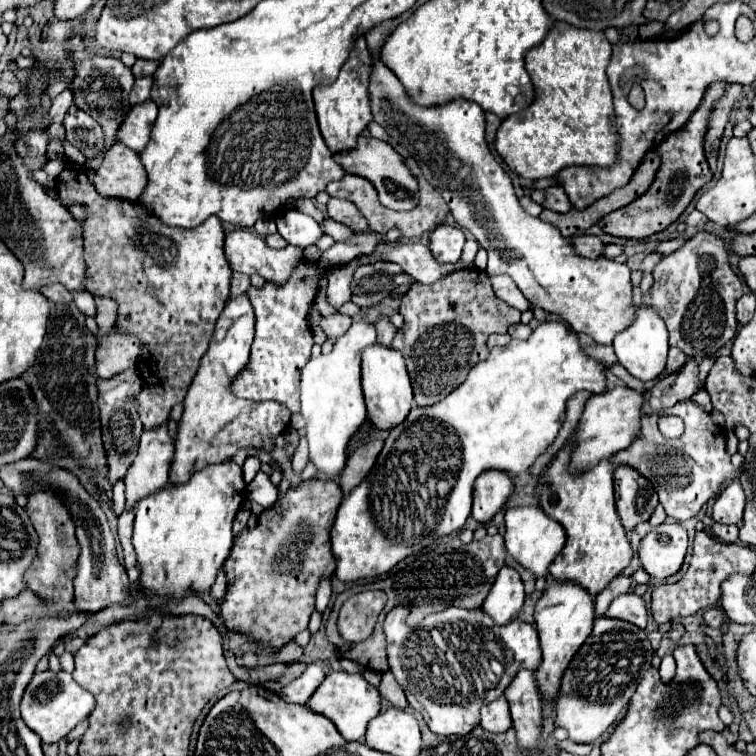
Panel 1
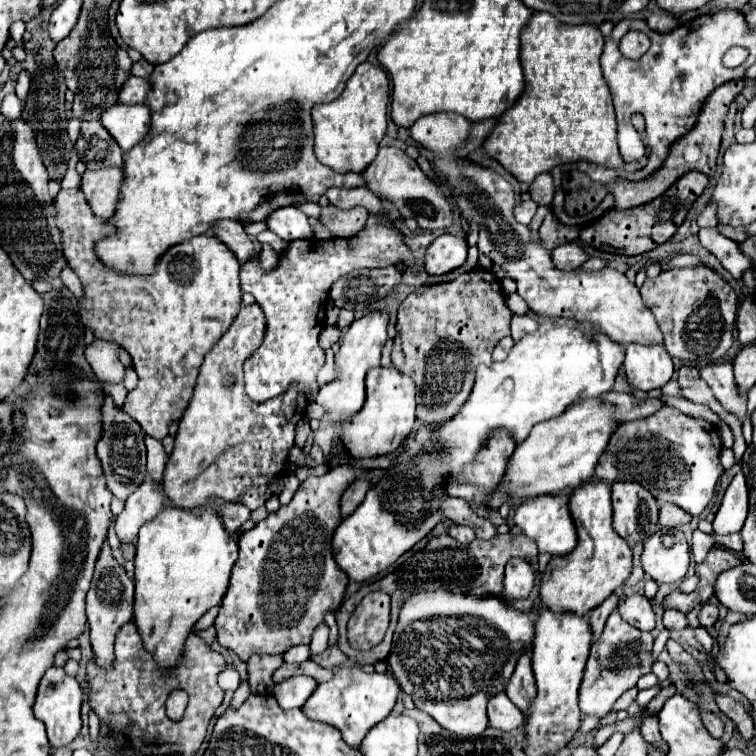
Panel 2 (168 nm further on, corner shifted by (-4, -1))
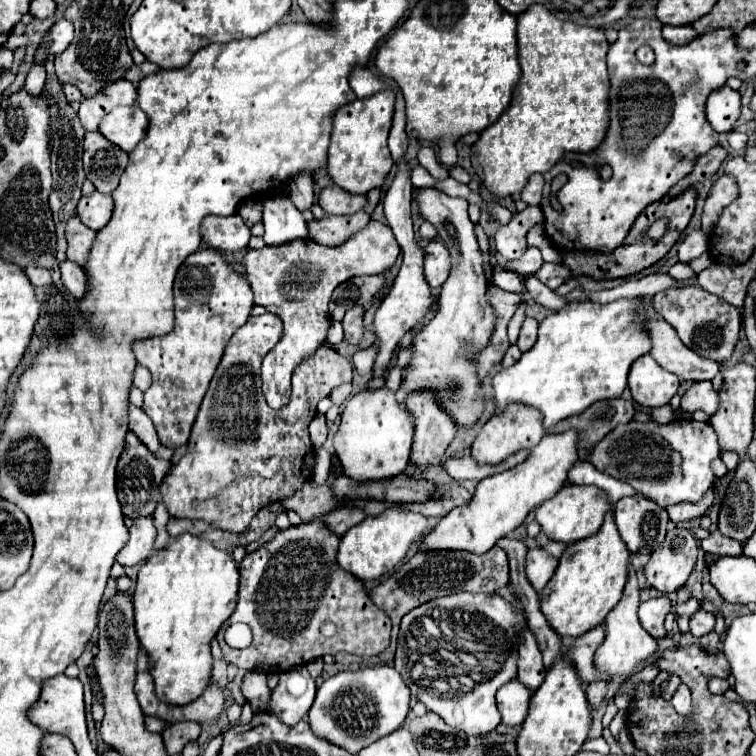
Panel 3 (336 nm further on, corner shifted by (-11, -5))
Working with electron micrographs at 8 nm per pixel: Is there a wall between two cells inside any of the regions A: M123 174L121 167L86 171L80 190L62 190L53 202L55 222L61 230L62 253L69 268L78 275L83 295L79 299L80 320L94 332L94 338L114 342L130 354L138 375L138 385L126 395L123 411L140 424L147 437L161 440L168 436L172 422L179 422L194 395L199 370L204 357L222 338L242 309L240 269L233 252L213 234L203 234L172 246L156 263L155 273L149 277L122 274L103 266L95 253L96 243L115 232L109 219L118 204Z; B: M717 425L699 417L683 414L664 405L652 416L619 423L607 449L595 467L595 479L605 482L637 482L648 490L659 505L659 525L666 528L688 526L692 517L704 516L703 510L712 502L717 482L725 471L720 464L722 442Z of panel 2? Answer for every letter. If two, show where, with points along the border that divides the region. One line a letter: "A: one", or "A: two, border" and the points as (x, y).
A: two, border (80, 189), (91, 211), (98, 217), (108, 221)
B: two, border (658, 502), (660, 500), (671, 502), (681, 509), (688, 511), (693, 516)

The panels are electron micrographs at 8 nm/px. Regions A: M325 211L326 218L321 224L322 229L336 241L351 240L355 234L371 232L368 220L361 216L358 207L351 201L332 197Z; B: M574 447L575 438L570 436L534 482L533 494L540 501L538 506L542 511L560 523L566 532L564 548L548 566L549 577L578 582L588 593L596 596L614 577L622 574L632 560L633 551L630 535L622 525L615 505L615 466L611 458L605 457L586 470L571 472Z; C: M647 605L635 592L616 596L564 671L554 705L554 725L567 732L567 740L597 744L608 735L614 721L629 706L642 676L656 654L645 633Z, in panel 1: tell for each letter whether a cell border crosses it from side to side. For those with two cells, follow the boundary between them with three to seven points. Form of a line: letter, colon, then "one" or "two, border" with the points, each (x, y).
A: two, border (326, 217), (331, 217), (338, 222), (346, 224), (354, 234)
B: one
C: two, border (603, 616), (619, 618), (644, 629)

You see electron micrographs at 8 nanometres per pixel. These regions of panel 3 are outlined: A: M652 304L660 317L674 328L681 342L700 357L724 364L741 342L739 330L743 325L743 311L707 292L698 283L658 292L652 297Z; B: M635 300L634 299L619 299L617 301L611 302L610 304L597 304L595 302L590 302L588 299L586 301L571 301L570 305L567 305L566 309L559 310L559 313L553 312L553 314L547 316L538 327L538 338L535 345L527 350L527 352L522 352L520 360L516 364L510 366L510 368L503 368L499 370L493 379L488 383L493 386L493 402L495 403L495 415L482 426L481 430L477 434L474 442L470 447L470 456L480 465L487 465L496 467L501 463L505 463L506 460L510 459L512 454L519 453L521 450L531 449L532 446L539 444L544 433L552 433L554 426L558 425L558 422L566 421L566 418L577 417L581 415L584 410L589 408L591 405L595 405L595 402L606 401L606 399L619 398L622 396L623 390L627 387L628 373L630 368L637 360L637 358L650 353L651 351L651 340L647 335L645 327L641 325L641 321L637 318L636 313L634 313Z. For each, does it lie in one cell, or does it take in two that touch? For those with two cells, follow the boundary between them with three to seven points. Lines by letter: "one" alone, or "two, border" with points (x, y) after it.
A: one
B: two, border (496, 413), (504, 412), (512, 404), (533, 408), (542, 418), (541, 426), (544, 432)

